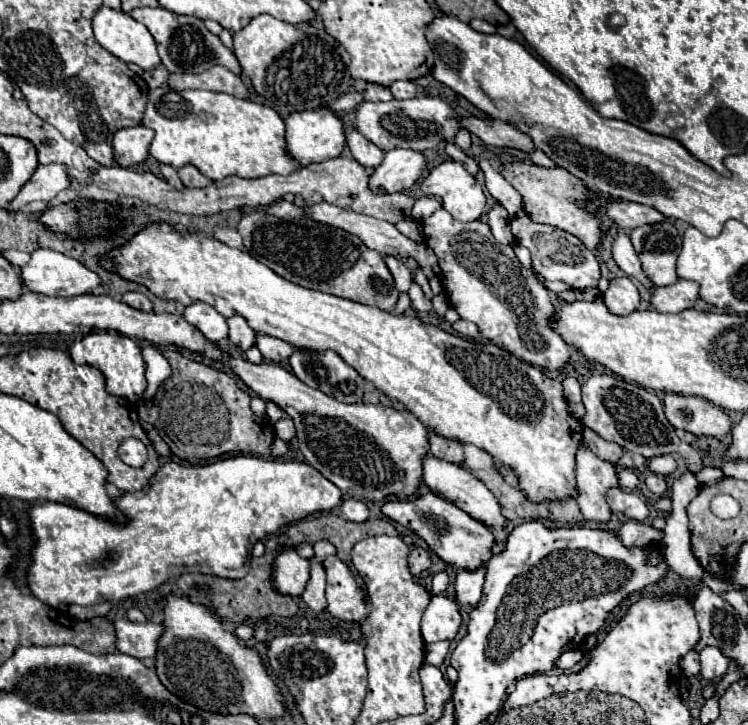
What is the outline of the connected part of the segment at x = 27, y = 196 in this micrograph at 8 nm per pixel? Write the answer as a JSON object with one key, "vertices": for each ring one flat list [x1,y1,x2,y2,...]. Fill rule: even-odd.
{"vertices":[[40,165,32,179,22,187,22,191,10,203,10,211,20,211,32,201,52,201,60,191,70,187,70,175,66,173,66,165]]}

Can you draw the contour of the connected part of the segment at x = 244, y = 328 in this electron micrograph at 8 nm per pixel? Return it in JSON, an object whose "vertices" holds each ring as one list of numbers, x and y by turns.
{"vertices":[[242,315,228,317,226,321,228,321,228,327,230,327,228,337,230,337,230,341,232,341,234,345,238,345,242,351,246,351,248,347,254,345,256,333,248,327,248,323,246,323,246,319,244,319]]}

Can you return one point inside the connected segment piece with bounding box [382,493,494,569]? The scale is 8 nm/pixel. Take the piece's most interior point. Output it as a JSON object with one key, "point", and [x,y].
{"point":[463,542]}

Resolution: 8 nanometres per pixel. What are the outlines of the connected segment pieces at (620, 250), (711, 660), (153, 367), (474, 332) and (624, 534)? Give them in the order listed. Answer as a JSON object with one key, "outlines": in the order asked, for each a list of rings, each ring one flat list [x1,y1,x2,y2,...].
{"outlines":[[[618,233,618,237,612,243,612,255,614,255,614,261,618,263,618,267,628,277,636,277,650,293,654,293,656,285,650,285,650,277,646,277,646,273,642,273,642,263,638,261,638,255,634,253,634,247,630,245,628,235]],[[706,647,698,655,700,655,700,665,702,665,700,677,708,683,718,681,730,667,728,657,724,657,716,647]],[[152,345,144,347,144,349,142,349,142,357,144,357,144,361,146,361,148,389,146,389,144,397,142,397,138,403,150,401,150,399,154,397,158,385,170,377,170,363,164,359,164,355,162,355,156,347,152,347]],[[469,321,455,322,452,327,464,337,479,338,480,336,480,331,478,331,478,327,476,327,474,323]],[[624,521,620,525,620,537,622,537,622,543,626,547,630,545,650,545,654,541,662,541,664,537,664,531,658,531,654,529,650,523,646,521]]]}

